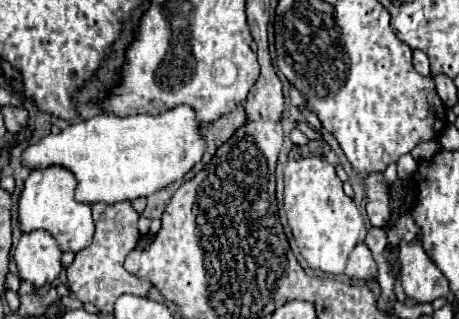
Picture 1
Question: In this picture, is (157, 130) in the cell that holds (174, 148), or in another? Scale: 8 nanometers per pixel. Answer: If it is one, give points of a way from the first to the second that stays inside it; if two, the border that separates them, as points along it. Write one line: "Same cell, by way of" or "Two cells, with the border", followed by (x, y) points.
Same cell, by way of (164, 137)

